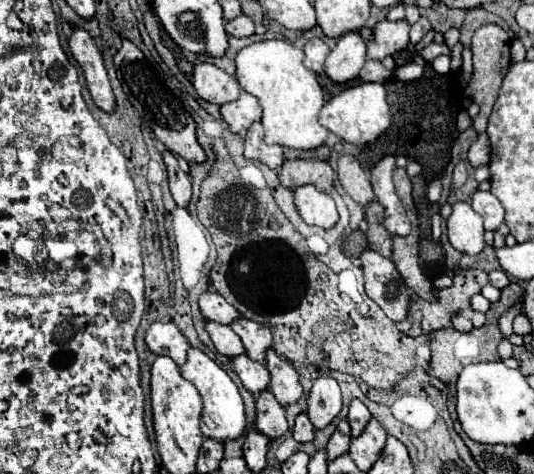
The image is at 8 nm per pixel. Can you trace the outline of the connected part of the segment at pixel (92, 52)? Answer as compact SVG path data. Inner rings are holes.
M75 29L73 35L69 37L69 49L85 73L87 87L89 87L89 93L95 105L105 113L113 113L117 107L115 95L111 91L111 83L109 83L109 77L103 65L103 57L93 37L83 29Z

